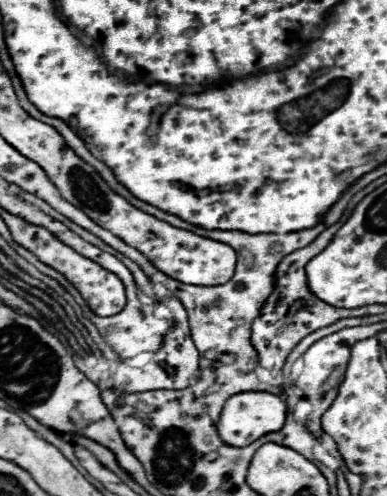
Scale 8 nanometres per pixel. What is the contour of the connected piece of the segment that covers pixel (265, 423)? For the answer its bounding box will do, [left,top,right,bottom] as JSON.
[218,391,288,447]

